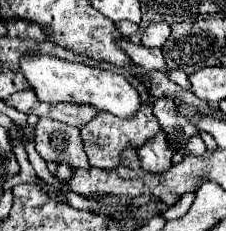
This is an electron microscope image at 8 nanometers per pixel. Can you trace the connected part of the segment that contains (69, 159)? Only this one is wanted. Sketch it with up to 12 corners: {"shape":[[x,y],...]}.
{"shape":[[39,119],[35,149],[47,163],[89,169],[79,129]]}

